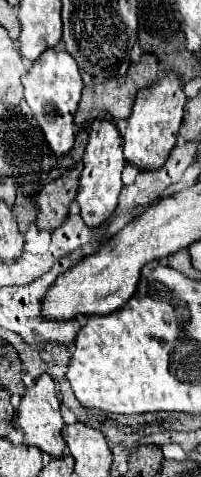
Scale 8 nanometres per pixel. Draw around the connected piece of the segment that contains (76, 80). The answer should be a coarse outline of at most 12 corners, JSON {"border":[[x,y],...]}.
{"border":[[47,48],[23,76],[51,150],[73,146],[83,80],[73,56]]}

